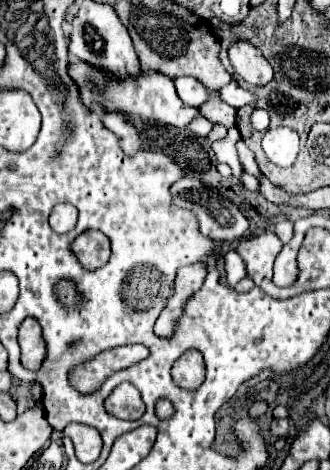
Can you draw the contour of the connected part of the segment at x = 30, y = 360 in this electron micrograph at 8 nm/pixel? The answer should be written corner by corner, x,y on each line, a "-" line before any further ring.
26,318
18,328
18,344
20,344
20,360
26,368
38,368
44,360
44,340
40,334
40,326
34,318

